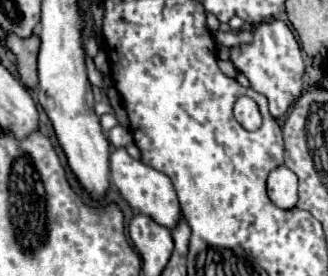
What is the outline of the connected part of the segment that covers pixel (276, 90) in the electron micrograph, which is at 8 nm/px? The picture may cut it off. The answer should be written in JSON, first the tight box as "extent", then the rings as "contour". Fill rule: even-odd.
{"extent":[232,21,305,117],"contour":[[[266,21],[256,27],[254,43],[232,47],[232,63],[238,71],[242,71],[250,87],[262,95],[266,95],[272,117],[280,117],[288,111],[290,103],[300,97],[302,93],[302,75],[305,67],[300,53],[300,45],[294,39],[292,31],[286,27],[284,21]]]}

